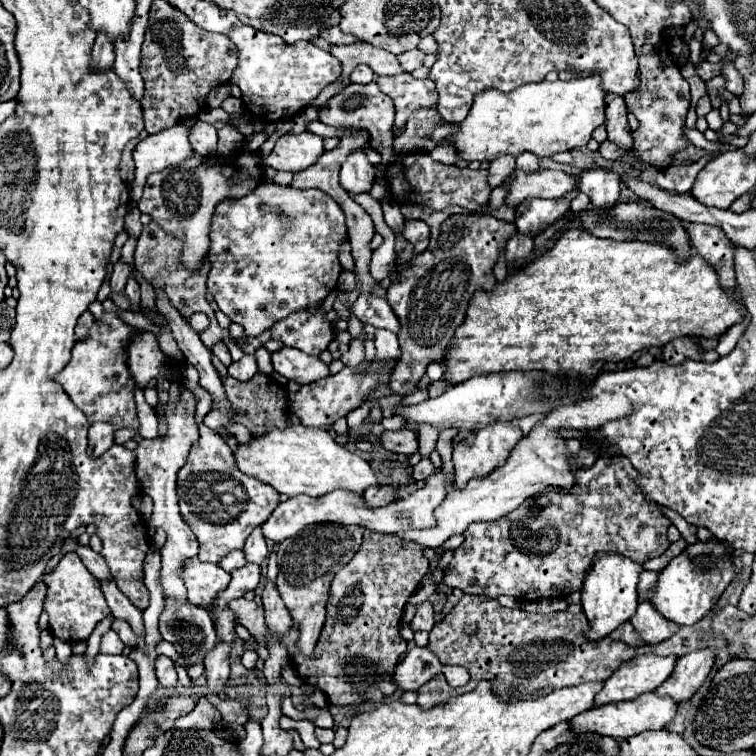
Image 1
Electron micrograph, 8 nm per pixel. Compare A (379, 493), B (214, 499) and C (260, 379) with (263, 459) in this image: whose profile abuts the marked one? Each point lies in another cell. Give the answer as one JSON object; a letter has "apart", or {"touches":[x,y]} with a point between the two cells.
{"A":{"touches":[372,486]},"B":{"touches":[253,476]},"C":{"touches":[268,430]}}

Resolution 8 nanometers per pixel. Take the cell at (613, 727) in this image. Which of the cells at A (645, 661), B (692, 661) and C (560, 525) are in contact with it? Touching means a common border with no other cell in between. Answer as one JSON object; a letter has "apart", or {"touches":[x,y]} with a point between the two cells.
{"A":{"touches":[625,700]},"B":{"touches":[666,695]},"C":"apart"}

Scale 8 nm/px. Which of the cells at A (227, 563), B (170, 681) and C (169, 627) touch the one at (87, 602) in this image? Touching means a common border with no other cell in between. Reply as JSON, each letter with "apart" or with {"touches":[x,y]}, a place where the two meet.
{"A":"apart","B":"apart","C":"apart"}

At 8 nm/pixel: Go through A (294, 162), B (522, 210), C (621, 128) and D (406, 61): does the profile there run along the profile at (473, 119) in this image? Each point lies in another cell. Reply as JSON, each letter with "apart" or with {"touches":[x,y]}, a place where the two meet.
{"A":"apart","B":"apart","C":{"touches":[604,108]},"D":"apart"}

